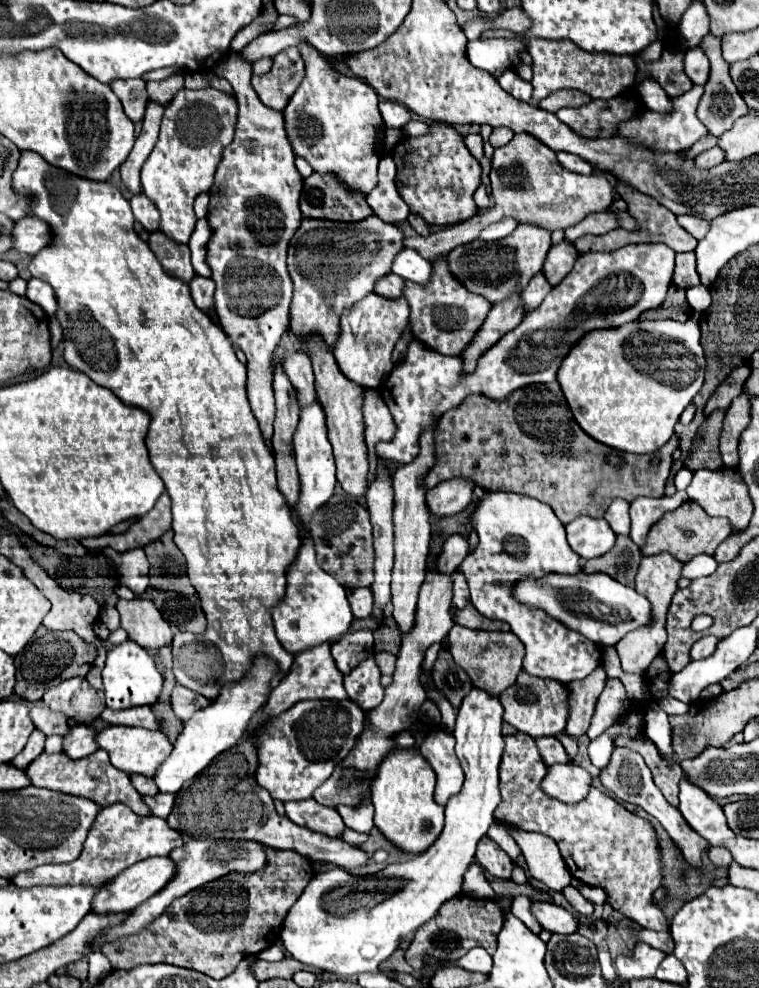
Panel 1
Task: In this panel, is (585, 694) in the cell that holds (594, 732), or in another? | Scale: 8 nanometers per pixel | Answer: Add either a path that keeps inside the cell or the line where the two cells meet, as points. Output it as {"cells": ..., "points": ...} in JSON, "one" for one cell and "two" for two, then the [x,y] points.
{"cells":"two","points":[[589,728],[596,708],[596,699],[601,695],[601,692],[603,692],[608,678]]}

